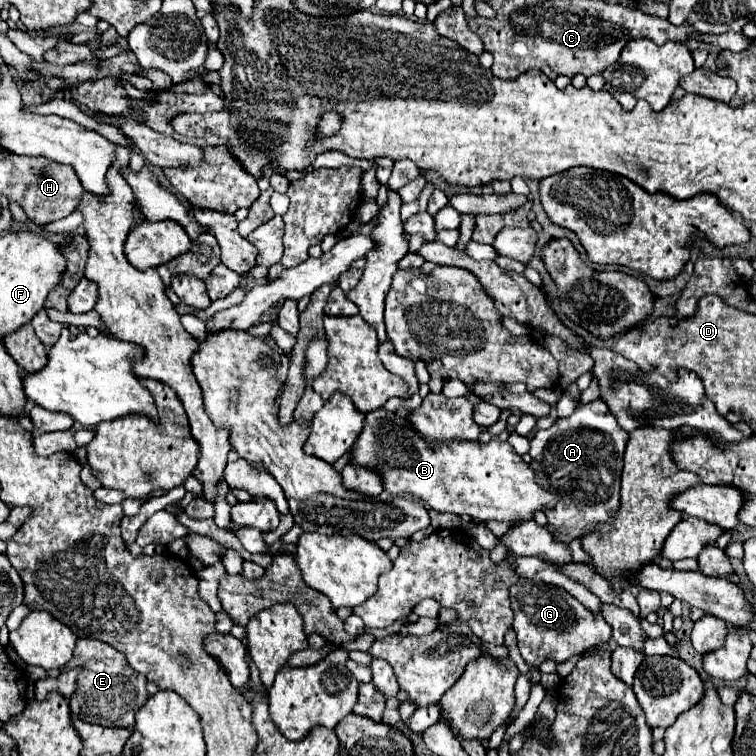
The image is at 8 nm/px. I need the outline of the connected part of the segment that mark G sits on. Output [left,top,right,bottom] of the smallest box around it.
[510,579,612,665]

